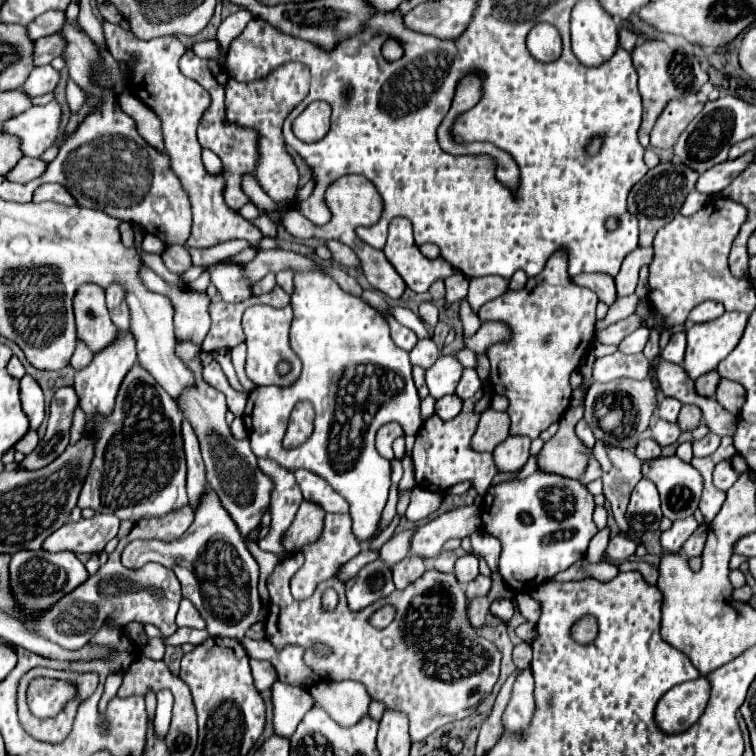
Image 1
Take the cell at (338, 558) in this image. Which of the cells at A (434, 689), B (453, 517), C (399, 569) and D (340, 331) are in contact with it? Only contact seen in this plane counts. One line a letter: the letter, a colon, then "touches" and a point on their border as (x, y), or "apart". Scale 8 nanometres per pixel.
A: touches (315, 588)
B: apart
C: apart
D: touches (351, 529)

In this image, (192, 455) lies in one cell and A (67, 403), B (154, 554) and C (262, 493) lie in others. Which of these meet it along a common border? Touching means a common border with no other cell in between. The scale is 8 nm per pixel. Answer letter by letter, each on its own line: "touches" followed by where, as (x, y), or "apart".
A: apart
B: touches (200, 497)
C: touches (199, 448)

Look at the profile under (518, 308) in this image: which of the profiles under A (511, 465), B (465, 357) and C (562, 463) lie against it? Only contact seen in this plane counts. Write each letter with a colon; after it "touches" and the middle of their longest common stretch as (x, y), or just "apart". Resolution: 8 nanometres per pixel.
A: touches (523, 435)
B: touches (471, 350)
C: touches (563, 414)

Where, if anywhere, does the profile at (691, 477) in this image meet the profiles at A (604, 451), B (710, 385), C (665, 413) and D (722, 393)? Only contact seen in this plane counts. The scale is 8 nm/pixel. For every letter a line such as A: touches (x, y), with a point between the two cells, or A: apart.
A: touches (640, 470)
B: apart
C: apart
D: apart

